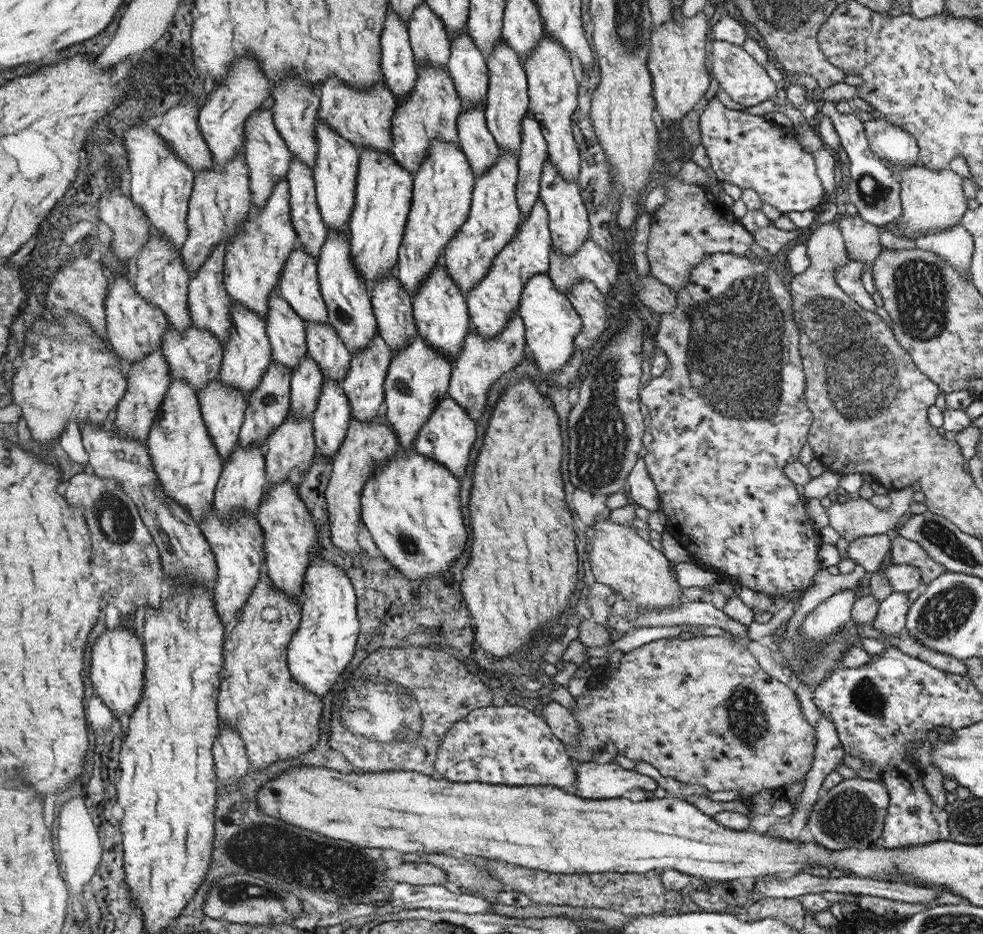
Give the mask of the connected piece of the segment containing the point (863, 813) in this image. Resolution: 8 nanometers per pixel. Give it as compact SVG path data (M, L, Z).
M843 780L827 792L821 792L819 800L807 816L807 828L815 838L817 846L827 850L865 850L871 848L883 832L883 822L889 808L889 792L885 786L873 780Z

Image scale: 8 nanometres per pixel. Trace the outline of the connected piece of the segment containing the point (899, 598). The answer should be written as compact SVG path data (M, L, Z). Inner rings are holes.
M891 592L881 604L875 614L873 626L883 638L897 636L905 630L905 620L907 620L907 594L905 592Z

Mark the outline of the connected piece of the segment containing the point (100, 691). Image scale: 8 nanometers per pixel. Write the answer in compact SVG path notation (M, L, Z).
M121 626L115 630L105 630L89 650L91 650L89 680L95 694L111 710L113 718L133 714L145 692L145 650L137 640L135 630L131 632Z

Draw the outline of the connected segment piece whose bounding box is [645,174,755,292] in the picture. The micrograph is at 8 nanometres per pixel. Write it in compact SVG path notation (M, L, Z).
M669 174L659 178L659 186L663 186L663 190L667 192L667 200L653 212L649 222L651 228L645 252L649 262L649 276L657 278L661 284L677 292L687 284L689 274L695 270L695 266L699 266L701 260L711 254L751 258L751 244L755 244L755 240L751 232L747 232L739 224L731 206L721 204L717 196L707 192L707 188L681 184Z

